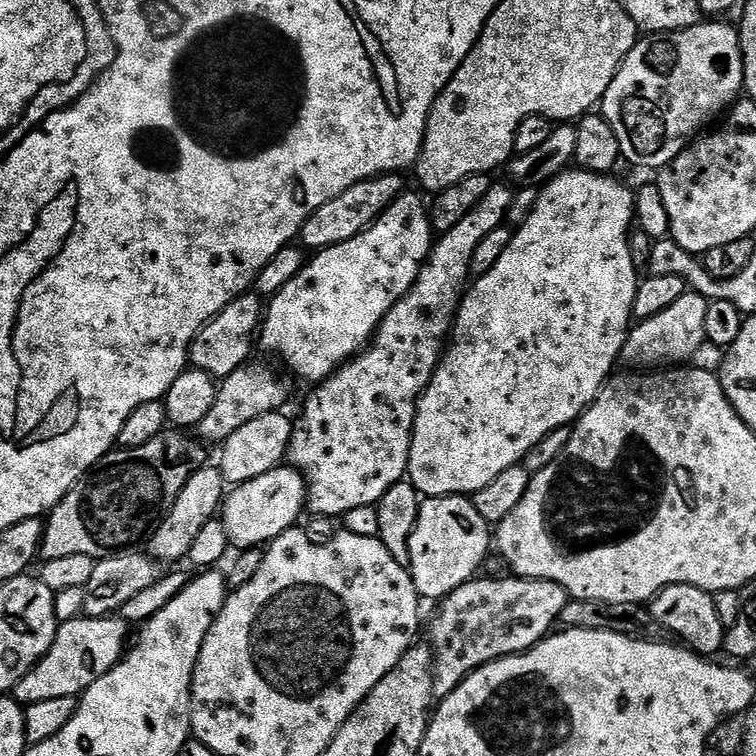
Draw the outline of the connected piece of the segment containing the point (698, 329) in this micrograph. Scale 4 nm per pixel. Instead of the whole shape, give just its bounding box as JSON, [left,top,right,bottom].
[623,290,709,370]

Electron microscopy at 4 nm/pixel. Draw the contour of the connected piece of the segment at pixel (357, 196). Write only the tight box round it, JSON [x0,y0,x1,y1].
[298,174,405,250]

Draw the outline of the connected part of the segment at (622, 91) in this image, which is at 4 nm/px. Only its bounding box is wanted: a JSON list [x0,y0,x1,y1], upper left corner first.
[602,22,744,168]

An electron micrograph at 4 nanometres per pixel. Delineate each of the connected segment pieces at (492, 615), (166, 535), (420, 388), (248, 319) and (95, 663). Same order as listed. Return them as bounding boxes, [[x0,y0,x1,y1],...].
[[427,580,570,696],[147,466,226,565],[286,183,513,518],[191,294,265,378],[14,615,130,706]]

